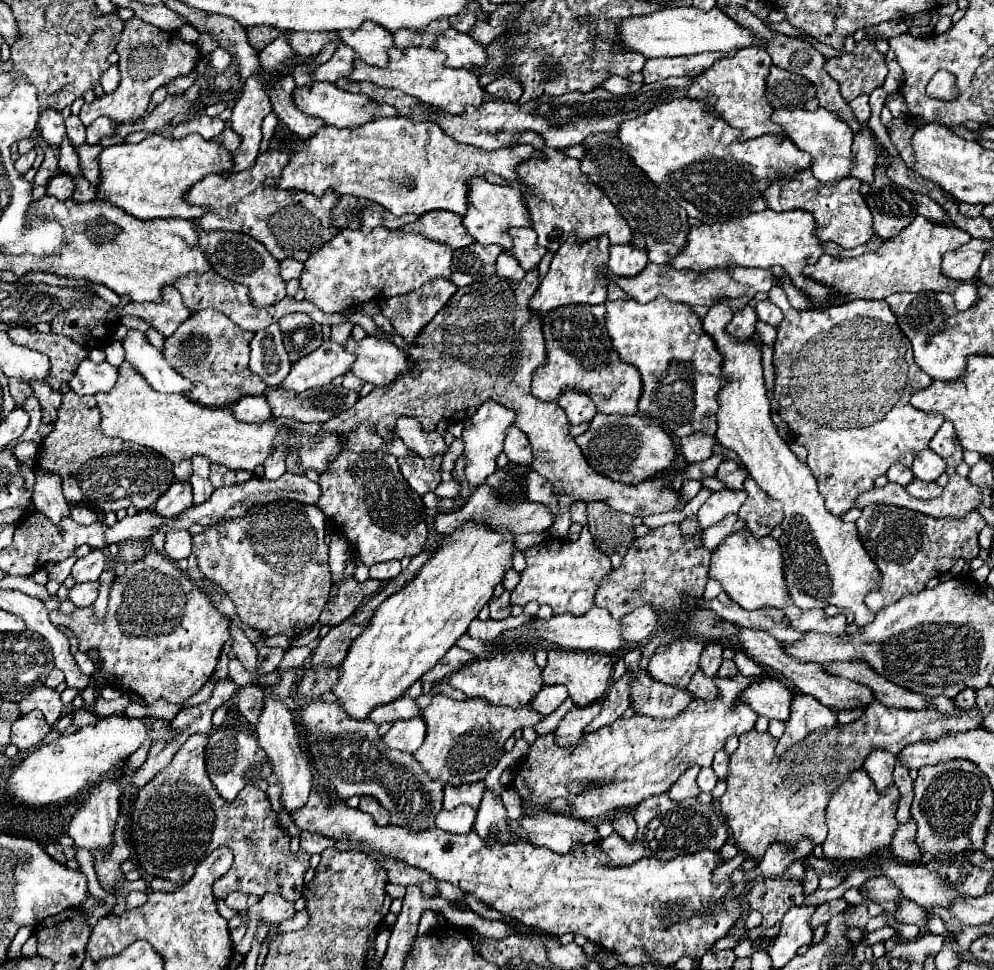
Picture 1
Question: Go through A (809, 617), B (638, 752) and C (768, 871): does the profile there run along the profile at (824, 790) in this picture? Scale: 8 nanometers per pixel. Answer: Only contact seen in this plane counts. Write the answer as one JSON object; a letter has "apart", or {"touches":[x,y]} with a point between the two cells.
{"A":"apart","B":{"touches":[747,731]},"C":{"touches":[786,846]}}

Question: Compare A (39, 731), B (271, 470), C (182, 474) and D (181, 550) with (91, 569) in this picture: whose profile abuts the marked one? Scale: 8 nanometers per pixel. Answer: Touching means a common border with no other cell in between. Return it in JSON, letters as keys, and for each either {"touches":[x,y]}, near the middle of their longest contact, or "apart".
{"A":"apart","B":"apart","C":"apart","D":"apart"}

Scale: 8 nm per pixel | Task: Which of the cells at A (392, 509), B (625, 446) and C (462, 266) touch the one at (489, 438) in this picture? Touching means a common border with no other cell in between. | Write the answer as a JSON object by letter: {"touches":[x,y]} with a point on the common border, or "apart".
{"A":"apart","B":"apart","C":"apart"}

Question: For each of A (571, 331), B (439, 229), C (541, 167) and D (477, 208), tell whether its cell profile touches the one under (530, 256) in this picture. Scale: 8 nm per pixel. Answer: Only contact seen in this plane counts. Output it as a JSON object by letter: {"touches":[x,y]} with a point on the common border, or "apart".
{"A":"apart","B":"apart","C":{"touches":[537,240]},"D":{"touches":[511,236]}}

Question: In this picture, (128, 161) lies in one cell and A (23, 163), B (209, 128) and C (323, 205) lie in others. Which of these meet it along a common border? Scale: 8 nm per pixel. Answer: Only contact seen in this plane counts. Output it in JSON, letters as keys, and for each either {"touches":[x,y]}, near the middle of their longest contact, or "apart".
{"A":"apart","B":{"touches":[192,133]},"C":{"touches":[199,182]}}

